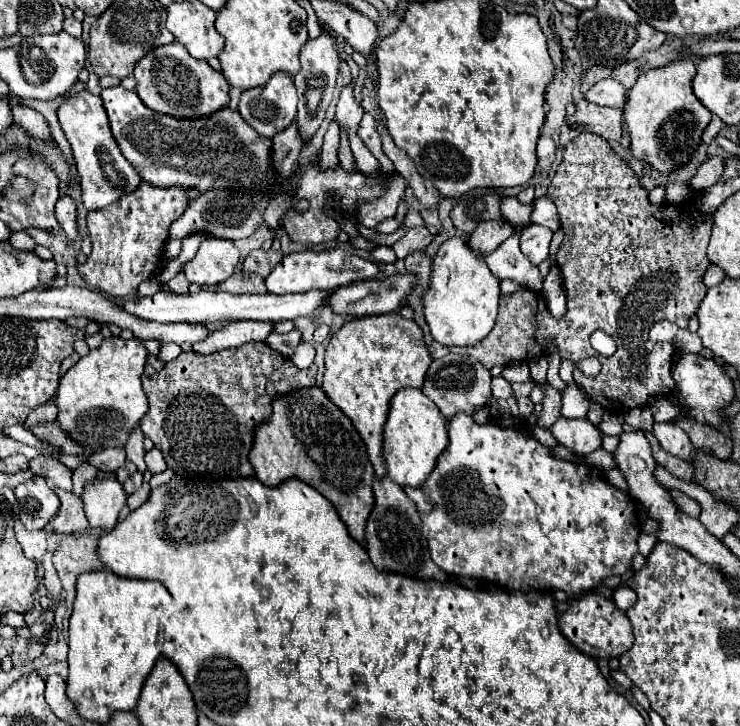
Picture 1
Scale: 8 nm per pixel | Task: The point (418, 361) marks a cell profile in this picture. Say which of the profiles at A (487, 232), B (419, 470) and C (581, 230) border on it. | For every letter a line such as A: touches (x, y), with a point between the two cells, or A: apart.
A: apart
B: touches (385, 422)
C: touches (423, 338)

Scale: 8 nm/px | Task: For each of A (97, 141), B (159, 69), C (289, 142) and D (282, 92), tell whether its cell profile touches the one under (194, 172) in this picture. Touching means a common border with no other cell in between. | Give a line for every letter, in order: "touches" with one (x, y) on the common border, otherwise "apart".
A: touches (116, 141)
B: touches (174, 116)
C: touches (272, 159)
D: touches (251, 126)

